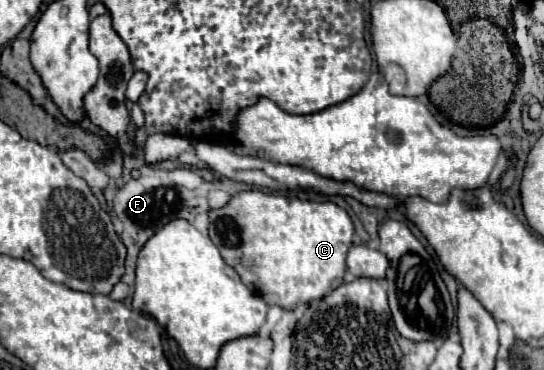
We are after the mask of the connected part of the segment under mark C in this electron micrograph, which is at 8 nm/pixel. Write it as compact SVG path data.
M241 191L233 195L225 207L209 211L209 239L221 251L225 263L239 273L245 287L261 295L269 305L279 305L283 309L295 309L297 303L323 299L343 283L345 269L355 277L385 277L385 271L389 267L385 255L367 245L351 245L353 231L355 229L347 211L331 201L301 201L297 197L291 199L285 195L271 195L263 191Z

